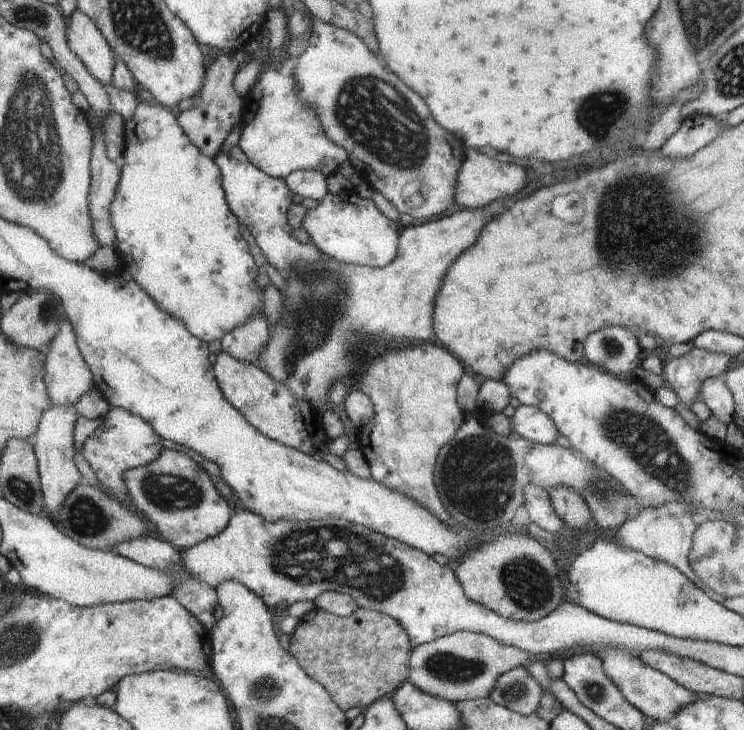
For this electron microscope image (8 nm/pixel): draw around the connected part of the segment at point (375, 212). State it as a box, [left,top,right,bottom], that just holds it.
[302,190,401,270]

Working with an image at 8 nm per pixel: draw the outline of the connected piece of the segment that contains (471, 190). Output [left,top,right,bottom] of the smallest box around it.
[454,146,526,209]

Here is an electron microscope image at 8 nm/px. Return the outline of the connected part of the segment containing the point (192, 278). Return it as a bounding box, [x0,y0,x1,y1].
[110,99,263,342]

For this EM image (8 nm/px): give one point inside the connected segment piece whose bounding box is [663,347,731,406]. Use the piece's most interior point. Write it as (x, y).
(684, 375)

